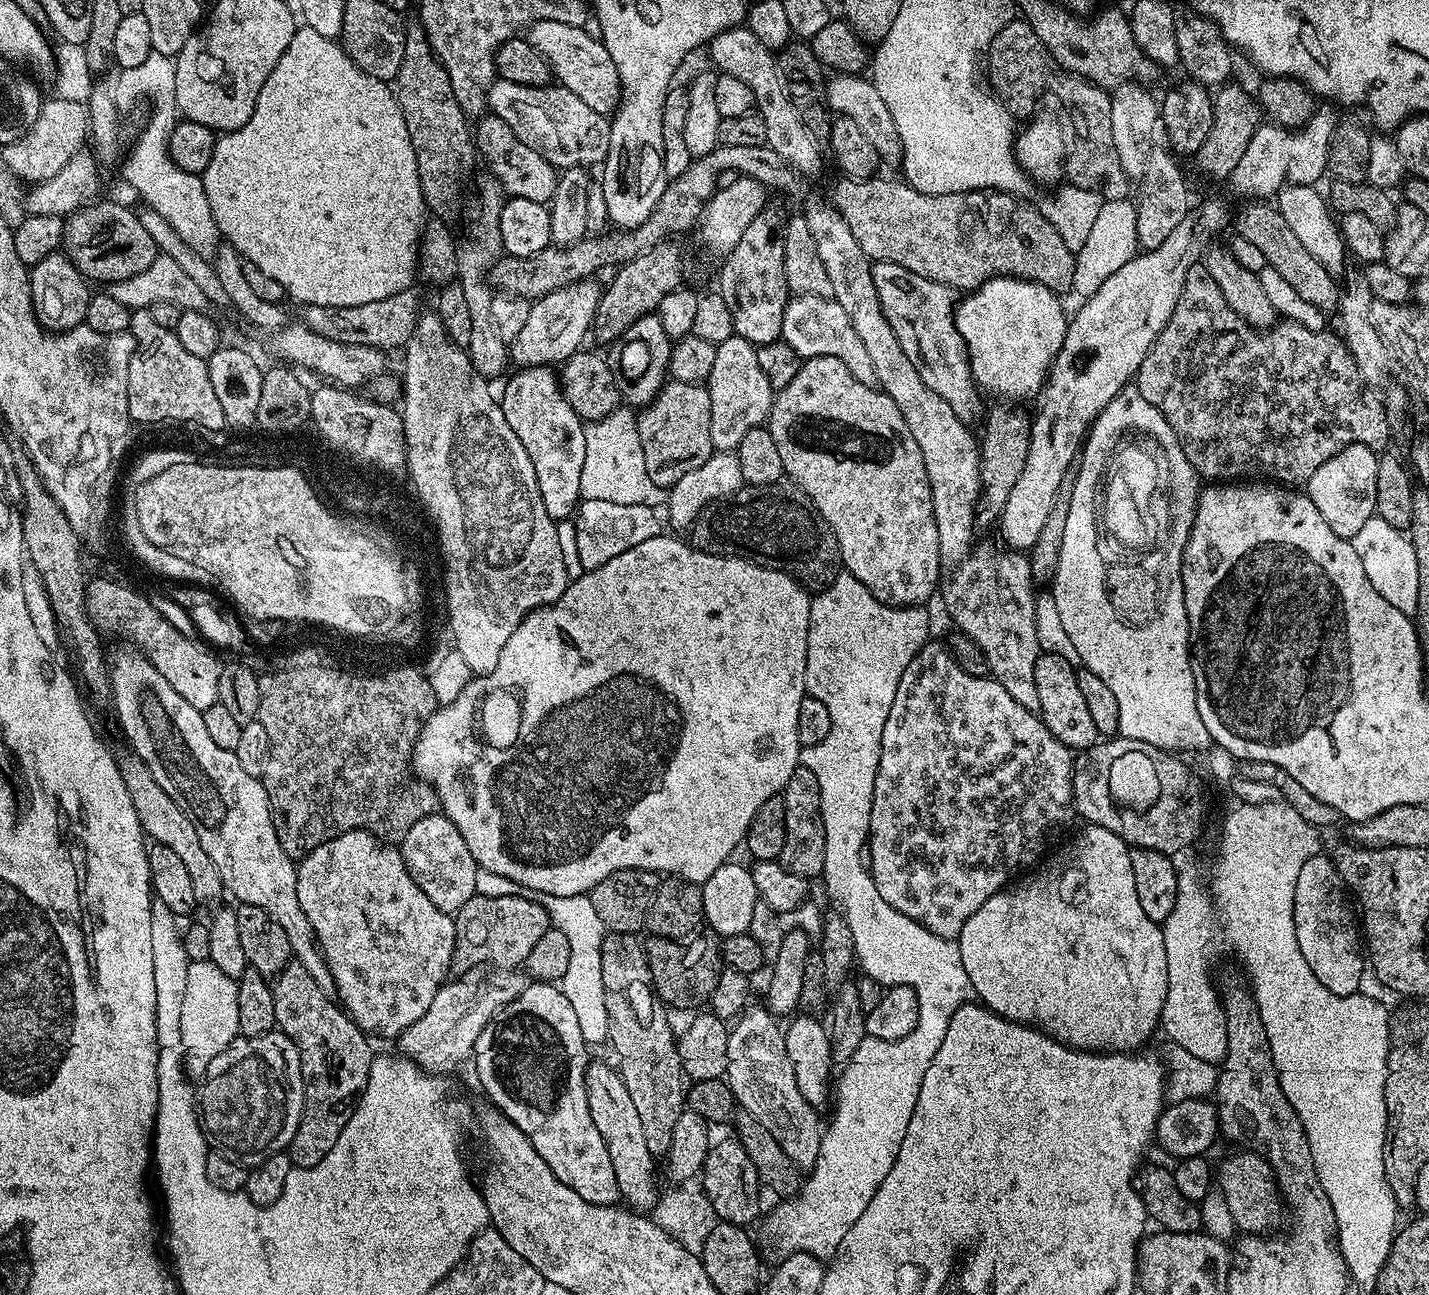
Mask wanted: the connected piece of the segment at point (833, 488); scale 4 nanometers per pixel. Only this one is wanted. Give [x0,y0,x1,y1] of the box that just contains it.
[766,356,942,606]

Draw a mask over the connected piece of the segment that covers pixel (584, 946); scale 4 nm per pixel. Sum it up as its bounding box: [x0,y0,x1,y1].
[531,892,608,1042]

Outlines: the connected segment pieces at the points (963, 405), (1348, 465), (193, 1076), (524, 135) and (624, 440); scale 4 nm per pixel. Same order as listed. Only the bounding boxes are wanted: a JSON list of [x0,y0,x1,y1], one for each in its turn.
[[872,262,982,426],[1306,444,1377,540],[181,960,239,1082],[487,80,610,170],[580,406,667,510]]

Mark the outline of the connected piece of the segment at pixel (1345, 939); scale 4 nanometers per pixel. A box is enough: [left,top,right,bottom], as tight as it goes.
[1294,854,1366,996]

